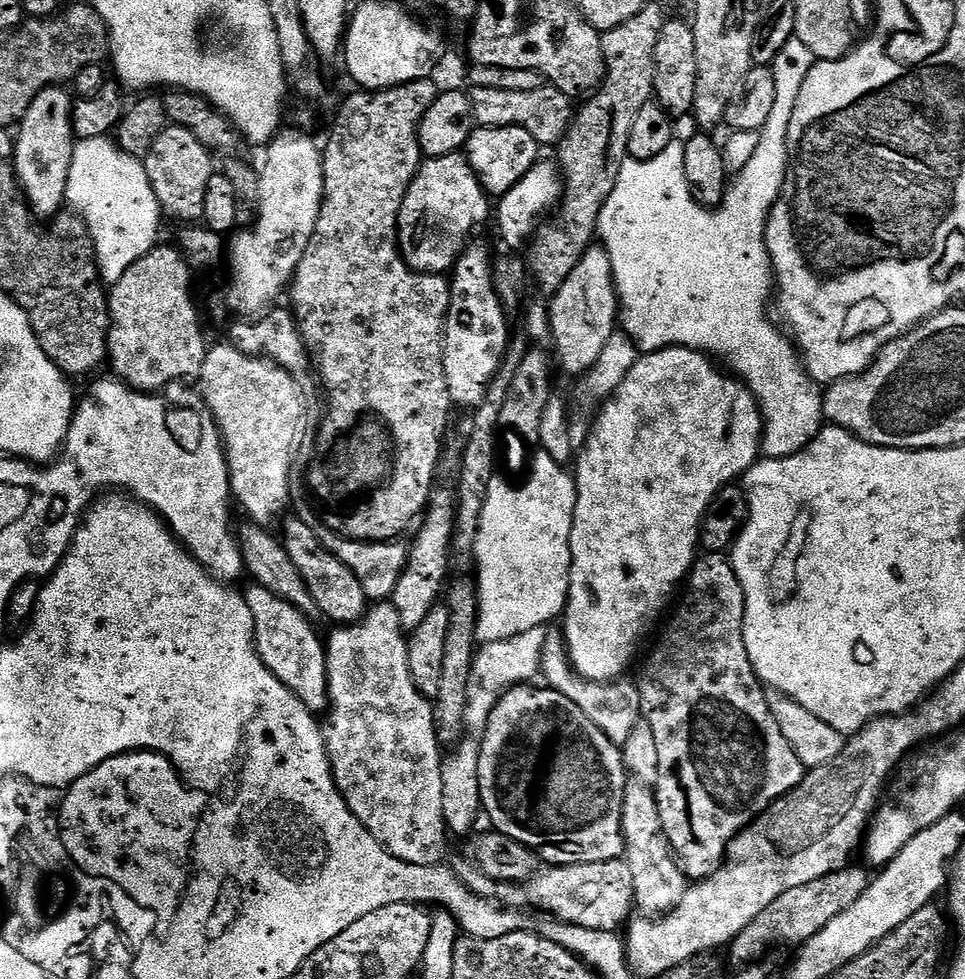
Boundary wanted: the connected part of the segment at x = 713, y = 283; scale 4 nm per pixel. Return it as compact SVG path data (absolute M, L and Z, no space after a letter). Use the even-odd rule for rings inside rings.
M789 46L770 65L774 86L778 86L774 111L766 126L759 131L760 141L754 156L743 170L735 173L719 208L705 208L696 199L684 169L685 141L674 138L666 150L654 158L629 158L624 161L612 199L604 203L598 225L599 239L611 258L614 270L623 331L644 354L660 352L663 348L692 348L721 361L729 360L760 405L764 417L760 451L770 460L798 454L816 440L816 435L826 424L821 385L809 376L795 343L768 321L768 303L772 298L774 300L774 267L772 255L768 252L769 216L781 203L784 183L790 180L790 120L802 82L806 82L806 74L813 63L814 57L809 48Z

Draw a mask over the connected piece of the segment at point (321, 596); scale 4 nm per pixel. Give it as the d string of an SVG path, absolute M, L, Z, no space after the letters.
M300 520L283 521L282 539L286 554L290 554L294 566L298 566L298 574L302 574L302 582L306 582L306 590L310 590L310 598L318 606L323 619L333 620L333 625L343 626L361 620L370 607L366 590L362 590L362 582L354 578L350 566L346 566L326 546L322 546L322 538L318 538L315 527Z

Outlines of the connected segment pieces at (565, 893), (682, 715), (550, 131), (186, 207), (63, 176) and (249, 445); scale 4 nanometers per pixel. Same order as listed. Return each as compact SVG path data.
M624 858L593 864L558 864L545 867L523 885L532 904L545 908L549 917L586 930L616 932L627 925L634 912L633 875Z
M704 554L693 563L688 573L686 587L683 589L674 611L671 613L672 621L664 632L664 637L656 644L656 649L648 656L644 669L640 672L638 687L640 690L640 711L643 721L647 722L654 732L655 745L658 746L658 780L654 785L658 810L661 811L662 826L672 846L673 853L678 857L679 863L685 873L693 881L699 882L713 874L717 868L725 863L726 850L724 847L741 835L741 832L756 820L771 804L775 803L787 792L792 792L806 778L804 764L794 754L790 742L782 738L782 730L778 730L778 722L774 722L774 714L768 705L765 685L761 684L760 677L756 675L754 666L750 662L750 654L746 650L744 641L744 591L740 579L732 568L732 561L724 554Z
M555 86L538 90L471 89L472 115L481 128L525 128L540 145L559 145L574 121L573 97L559 92Z
M169 126L154 142L148 155L143 157L144 169L154 186L154 194L160 203L161 213L165 217L173 216L180 222L200 222L204 219L203 204L206 202L206 190L213 176L213 153L190 130Z
M57 86L42 90L42 94L34 98L30 110L26 110L24 119L20 121L15 133L16 177L24 189L24 196L32 205L32 211L40 218L55 217L66 204L74 147L73 103L73 93L67 87Z
M225 342L213 343L209 347L198 377L198 391L208 403L208 409L224 437L232 495L239 507L241 504L248 511L247 519L266 529L271 529L272 523L276 519L279 521L288 508L288 499L292 496L292 463L296 460L296 447L300 444L300 431L304 428L304 392L292 376L295 375L283 364L276 364L259 354L246 353L235 344Z

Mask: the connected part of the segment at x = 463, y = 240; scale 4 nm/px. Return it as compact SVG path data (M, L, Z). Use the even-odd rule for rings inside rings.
M451 152L445 156L425 159L416 171L414 182L408 188L406 198L402 202L400 226L412 226L412 222L420 220L418 224L424 222L428 230L424 230L424 236L400 236L400 252L416 272L451 273L464 249L475 237L472 235L487 222L488 215L491 217L493 212L493 201L489 193L485 192L484 184L473 170L467 155ZM418 188L426 188L428 196L422 198L422 192L418 192ZM422 200L426 204L418 206L422 204Z

